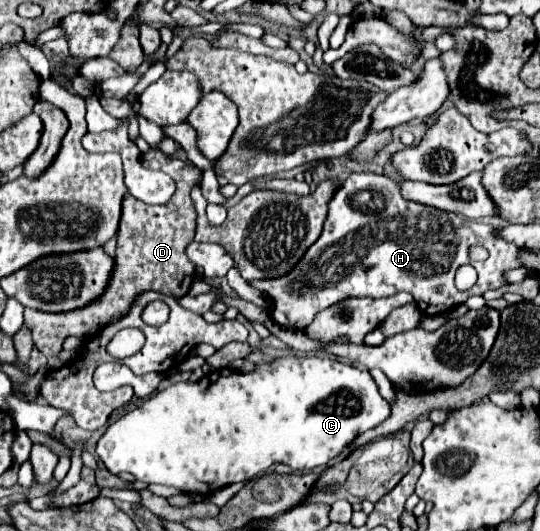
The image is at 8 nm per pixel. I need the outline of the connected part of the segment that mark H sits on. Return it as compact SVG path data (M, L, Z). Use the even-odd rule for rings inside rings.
M353 172L329 202L323 234L307 250L299 266L283 278L251 282L251 286L271 298L273 318L277 318L279 310L289 320L289 326L297 330L305 330L319 310L343 298L383 298L401 290L413 294L423 314L435 316L463 304L469 296L483 296L487 290L505 286L503 274L521 268L521 248L497 236L495 230L493 226L403 198L399 182L389 176ZM473 244L485 246L489 260L475 262L479 272L477 284L467 292L459 292L453 278L459 266L471 262L467 252Z

